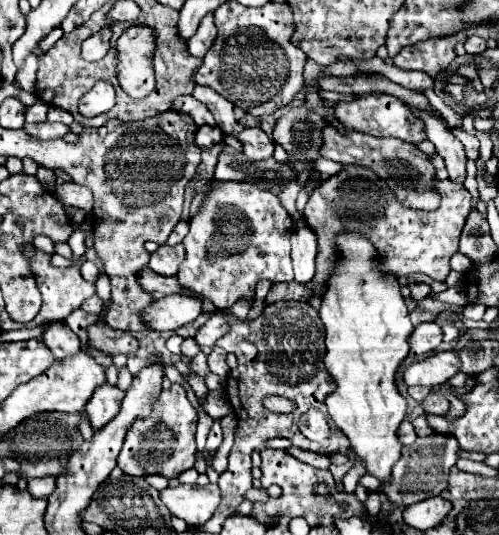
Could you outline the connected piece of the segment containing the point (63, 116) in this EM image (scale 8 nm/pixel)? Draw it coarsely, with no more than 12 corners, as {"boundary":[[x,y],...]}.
{"boundary":[[50,108],[48,118],[50,122],[62,122],[70,126],[70,112],[60,108]]}

